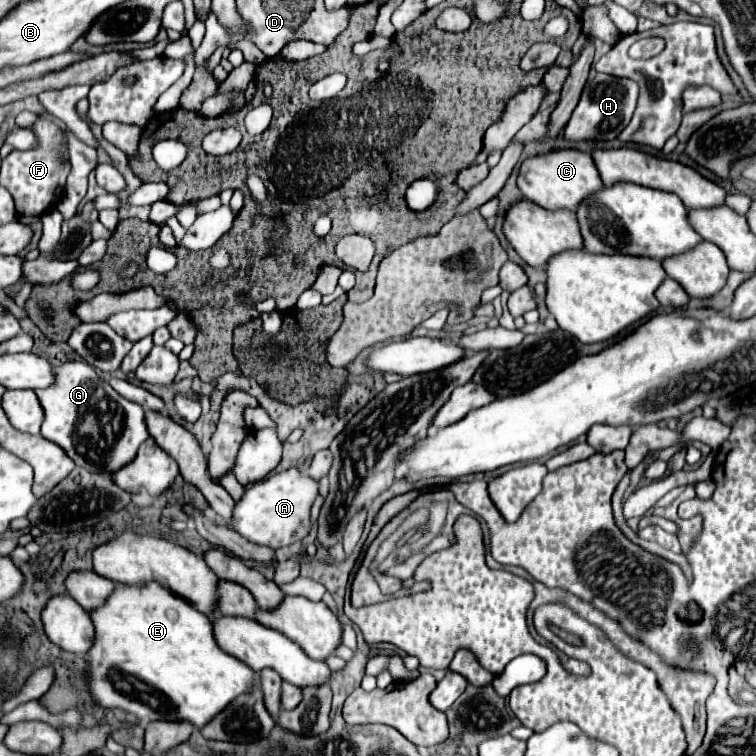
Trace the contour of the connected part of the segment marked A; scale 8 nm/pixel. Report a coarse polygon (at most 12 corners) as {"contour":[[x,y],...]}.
{"contour":[[296,468],[246,486],[218,524],[278,550],[310,532],[318,482]]}

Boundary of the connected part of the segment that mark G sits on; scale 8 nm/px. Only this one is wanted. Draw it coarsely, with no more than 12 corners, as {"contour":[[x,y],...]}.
{"contour":[[86,362],[36,390],[42,436],[112,476],[146,438],[142,406]]}

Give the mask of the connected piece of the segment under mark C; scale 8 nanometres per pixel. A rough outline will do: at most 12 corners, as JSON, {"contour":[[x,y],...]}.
{"contour":[[592,154],[524,160],[518,188],[546,210],[578,210],[604,190]]}

